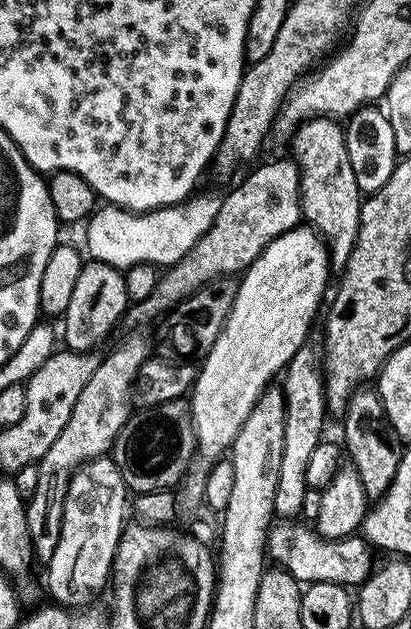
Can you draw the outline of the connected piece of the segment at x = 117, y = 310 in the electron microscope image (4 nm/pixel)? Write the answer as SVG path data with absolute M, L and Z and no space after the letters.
M93 259L83 264L80 275L76 278L76 288L72 291L72 299L64 314L66 330L61 330L60 337L65 348L74 349L78 353L97 350L98 344L117 327L125 318L128 308L126 296L126 279L121 269L114 269L108 263L100 263Z

